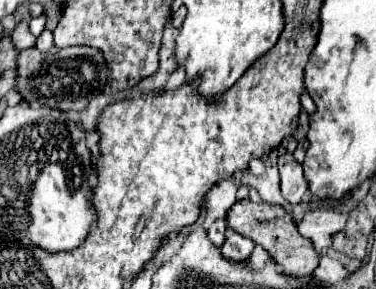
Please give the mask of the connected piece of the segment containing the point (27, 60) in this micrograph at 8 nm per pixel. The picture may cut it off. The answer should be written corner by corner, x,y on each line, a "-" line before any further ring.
86,45
70,47
52,47
48,53
38,51
36,47
24,49
18,55
18,83
16,89
24,101
38,101
46,107
56,107
62,111
82,111
88,105
88,97
102,93
110,77
110,69
100,53

